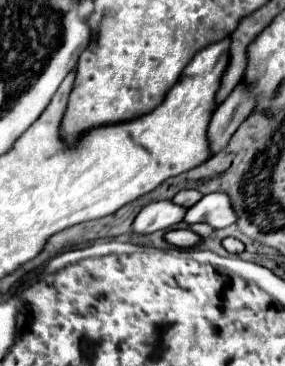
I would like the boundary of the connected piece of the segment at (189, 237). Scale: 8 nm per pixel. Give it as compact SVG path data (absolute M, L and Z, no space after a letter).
M176 229L176 231L168 231L166 233L166 241L180 247L180 249L190 249L190 247L196 247L202 243L202 237L192 233L192 231L186 231L186 229Z

